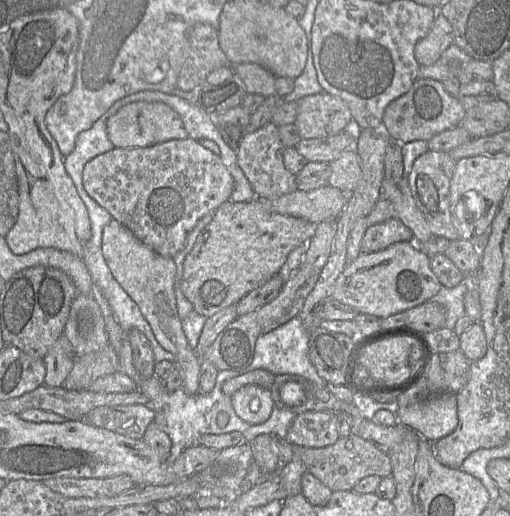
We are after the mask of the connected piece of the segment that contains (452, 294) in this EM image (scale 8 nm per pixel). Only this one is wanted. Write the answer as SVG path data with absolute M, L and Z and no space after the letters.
M467 277L458 286L452 288L441 286L439 292L430 299L445 308L445 328L454 329L456 321L465 316L464 296L472 287L475 287L475 281L472 277Z

